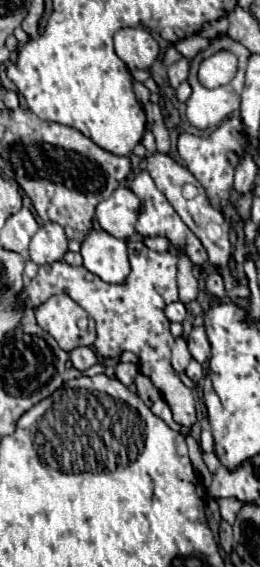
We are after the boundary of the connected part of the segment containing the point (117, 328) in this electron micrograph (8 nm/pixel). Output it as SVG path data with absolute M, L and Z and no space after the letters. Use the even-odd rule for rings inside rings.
M129 241L129 263L131 273L127 285L105 285L99 277L93 277L85 267L73 267L65 261L39 267L37 277L25 287L25 305L37 307L47 301L51 295L67 293L75 303L79 303L97 323L97 341L95 351L103 357L119 357L123 351L133 351L139 355L139 371L147 375L155 387L161 391L163 399L173 411L173 419L181 425L193 425L195 419L195 401L171 367L171 347L173 335L169 331L169 321L163 313L165 305L179 299L177 293L177 253L165 251L157 253L147 249L141 241Z

